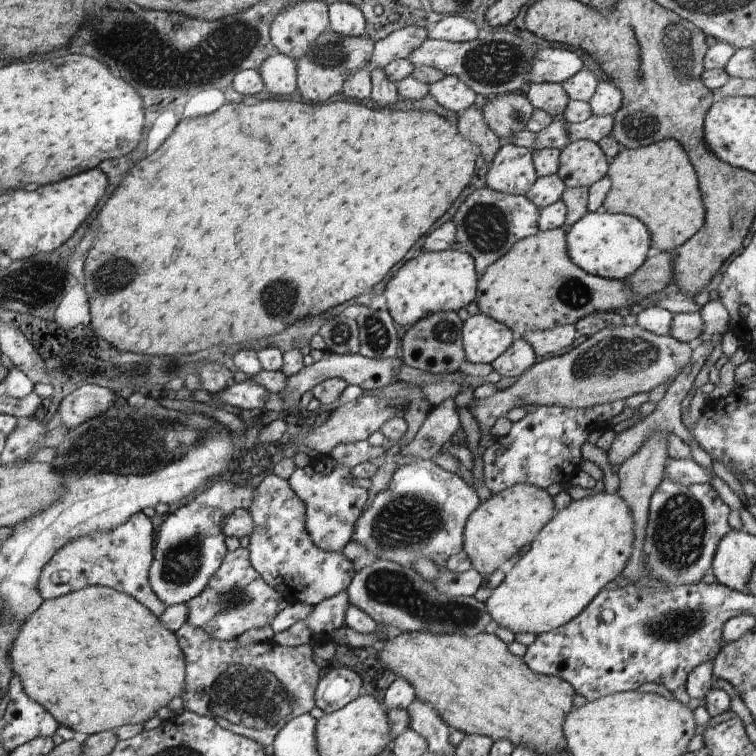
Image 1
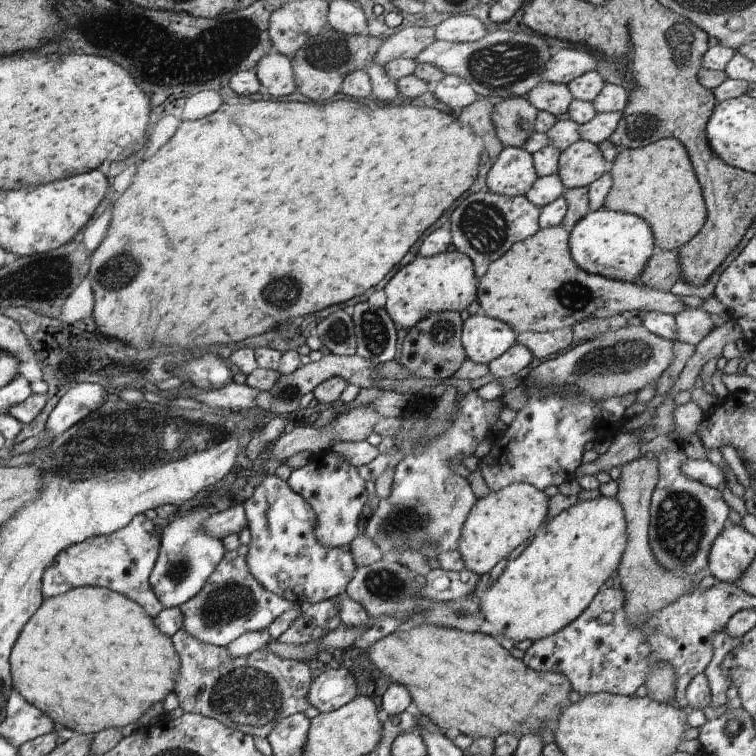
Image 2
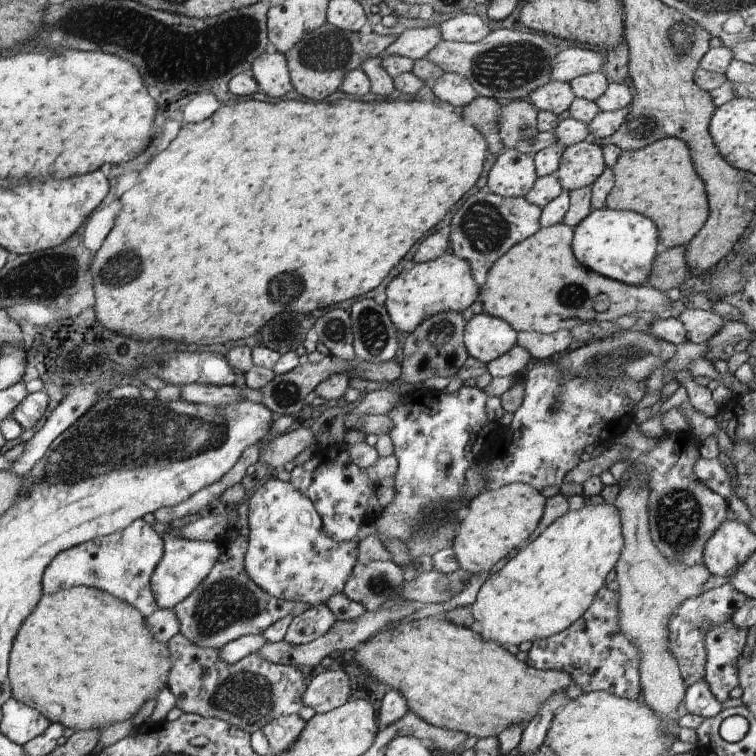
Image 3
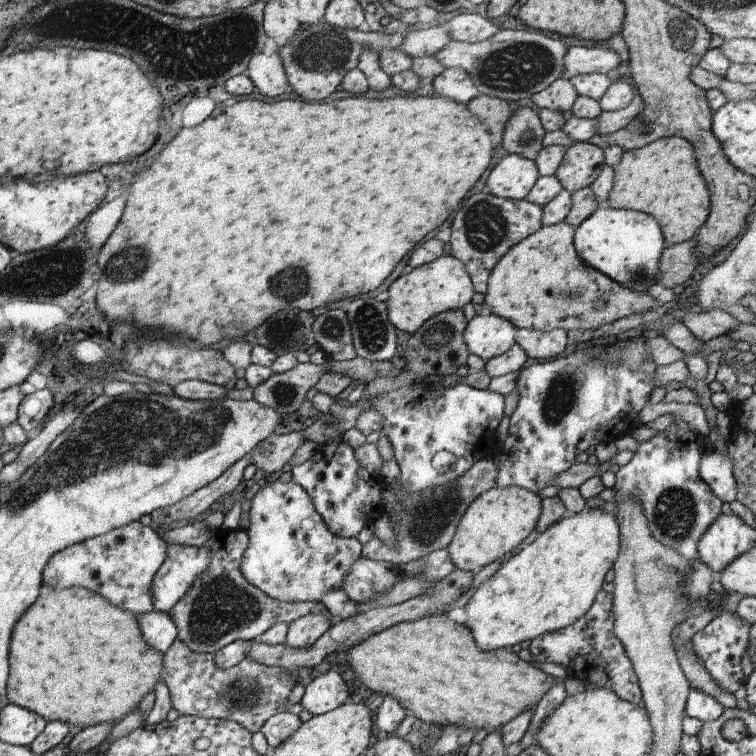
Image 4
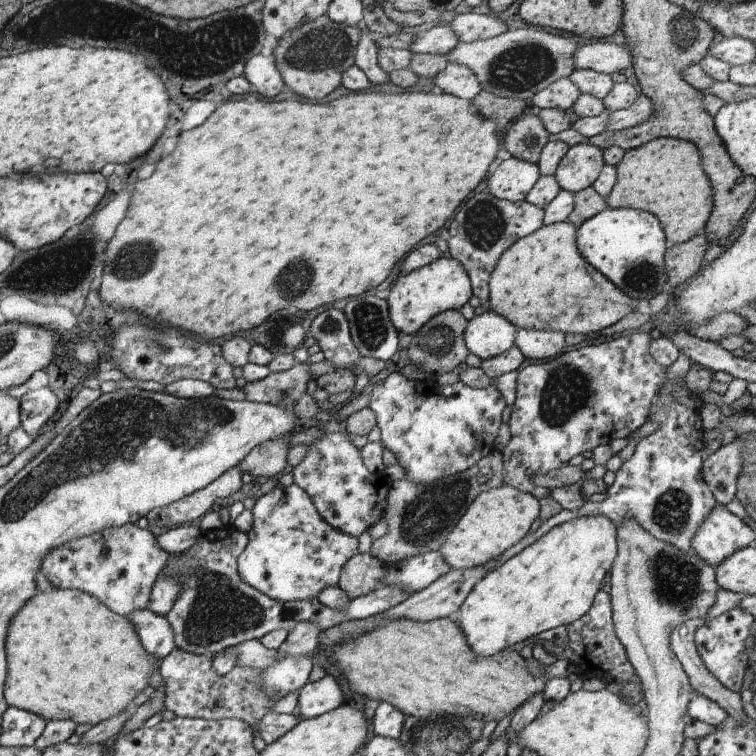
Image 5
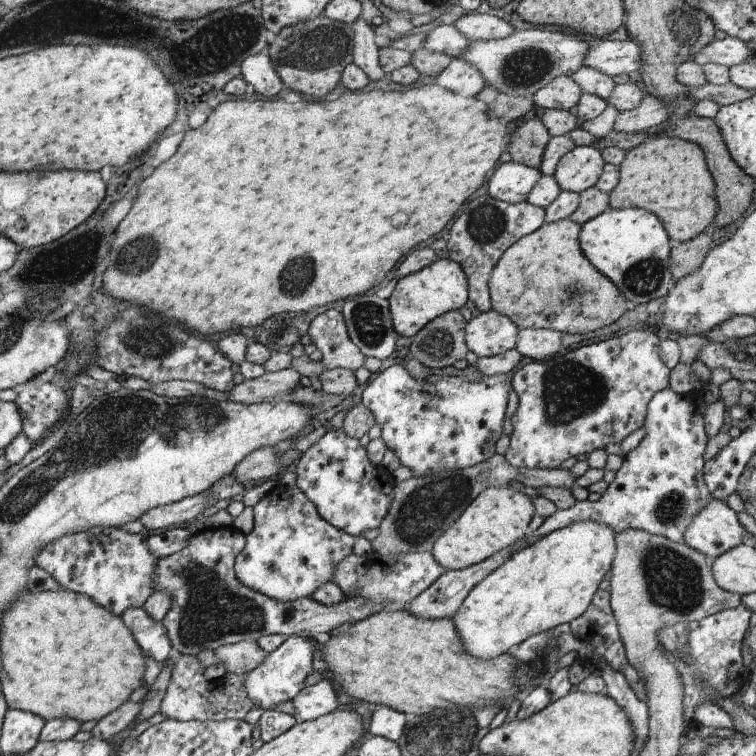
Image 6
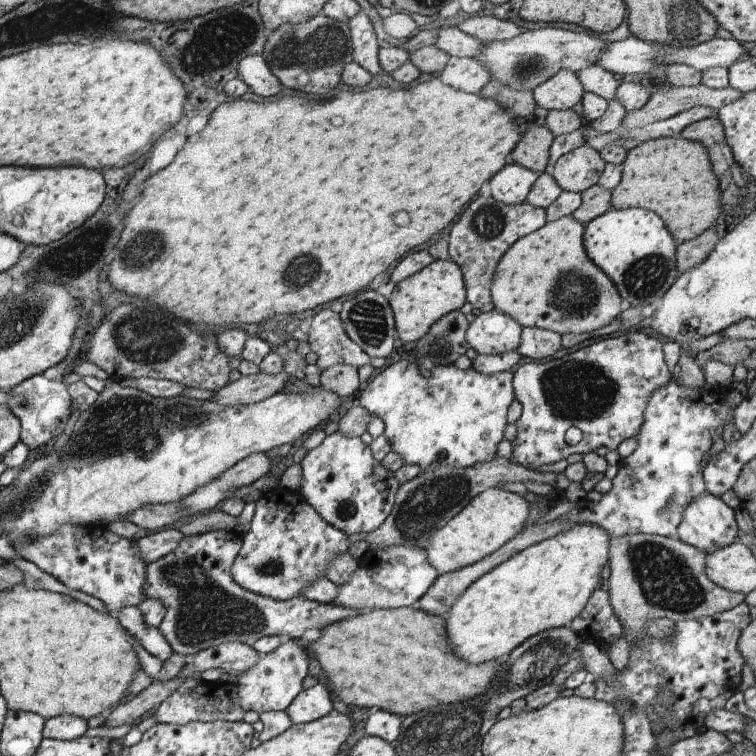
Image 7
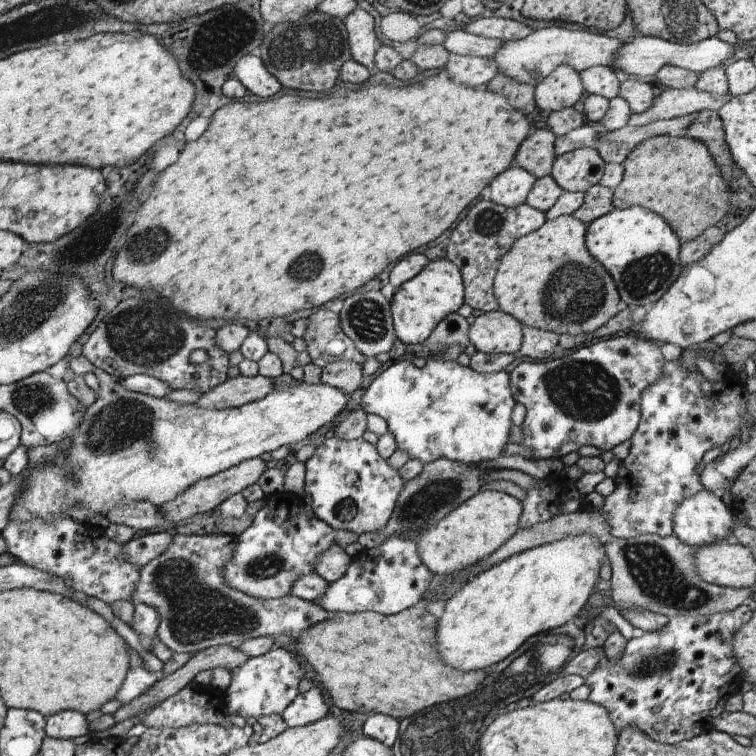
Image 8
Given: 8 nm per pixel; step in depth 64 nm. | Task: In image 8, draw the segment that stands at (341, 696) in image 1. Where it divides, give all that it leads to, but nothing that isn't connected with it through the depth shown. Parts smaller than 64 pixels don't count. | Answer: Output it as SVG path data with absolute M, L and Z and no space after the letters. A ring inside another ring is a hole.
M313 685L309 690L297 693L280 715L287 727L294 727L311 724L327 714L329 712L321 690Z

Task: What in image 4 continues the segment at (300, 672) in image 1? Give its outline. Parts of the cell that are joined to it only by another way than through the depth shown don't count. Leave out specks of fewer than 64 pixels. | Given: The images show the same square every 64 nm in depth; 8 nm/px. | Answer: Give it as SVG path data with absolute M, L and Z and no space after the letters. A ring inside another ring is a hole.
M175 639L164 652L163 671L160 680L165 683L170 696L170 703L179 715L191 715L206 719L227 719L237 721L249 732L257 732L260 728L277 713L291 713L297 715L301 705L295 703L287 705L287 696L291 689L297 685L292 676L281 667L270 667L259 664L257 661L245 657L241 662L231 668L222 669L216 666L213 653L200 653L190 651L179 639Z

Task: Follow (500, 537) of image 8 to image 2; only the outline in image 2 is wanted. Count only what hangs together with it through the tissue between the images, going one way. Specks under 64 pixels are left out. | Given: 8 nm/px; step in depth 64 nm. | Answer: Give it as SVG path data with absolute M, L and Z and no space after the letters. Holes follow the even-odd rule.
M512 483L502 487L498 492L489 492L483 498L477 498L476 504L473 504L471 511L468 513L468 519L460 531L460 543L456 551L461 556L464 569L485 578L490 570L503 558L507 558L513 549L527 543L533 539L536 532L540 529L545 514L547 514L547 496L537 488L528 483Z

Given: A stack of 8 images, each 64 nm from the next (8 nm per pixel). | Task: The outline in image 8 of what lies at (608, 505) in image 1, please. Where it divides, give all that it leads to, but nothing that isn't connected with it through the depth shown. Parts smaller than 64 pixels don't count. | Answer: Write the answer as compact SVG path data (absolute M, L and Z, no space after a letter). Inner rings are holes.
M589 533L567 535L565 538L550 543L540 544L539 546L518 552L497 564L490 566L488 569L482 570L474 577L471 577L460 589L457 589L457 592L453 596L450 596L449 600L445 603L441 618L437 620L436 646L441 660L446 665L461 668L463 671L487 669L489 666L499 663L499 660L508 658L509 654L513 654L529 636L541 634L541 632L545 632L545 630L553 630L553 628L557 628L557 626L563 626L567 621L572 622L575 618L580 618L583 614L582 608L586 605L591 590L593 590L593 587L600 585L598 572L599 568L601 568L602 559L605 556L602 542L603 539L598 539L595 535Z

